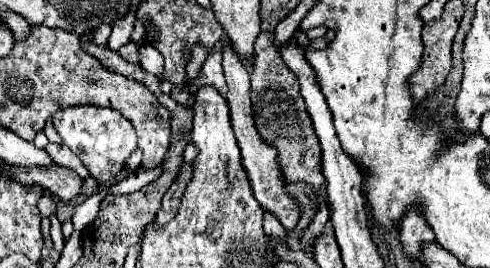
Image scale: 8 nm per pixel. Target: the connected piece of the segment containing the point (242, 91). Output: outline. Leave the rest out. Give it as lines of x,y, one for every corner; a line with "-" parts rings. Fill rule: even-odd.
229,41
223,43
221,47
223,53
223,71
225,71
225,81
227,81
227,105
229,105
229,113
231,113
231,127
233,133
237,137
237,145
241,149
241,159
243,159
243,167
249,175
251,181
251,189
255,193
255,199
263,205
263,209
269,209
275,217
279,217
279,221
283,223
285,229
293,229
297,219
299,219
299,203
293,201
287,193
285,193
285,183
277,165
277,149
271,145
265,145
253,125
253,115
251,115
251,101
249,101
249,71
243,67
241,59
237,57
237,53
233,53
233,49
229,49

